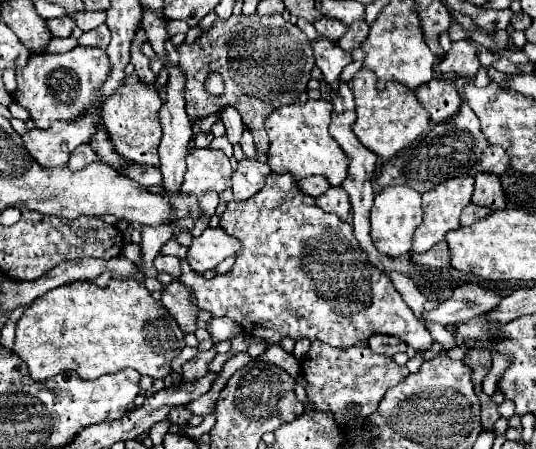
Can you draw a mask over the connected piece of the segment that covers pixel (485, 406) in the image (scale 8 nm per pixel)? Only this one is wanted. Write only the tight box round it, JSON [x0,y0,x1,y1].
[478,390,500,431]

